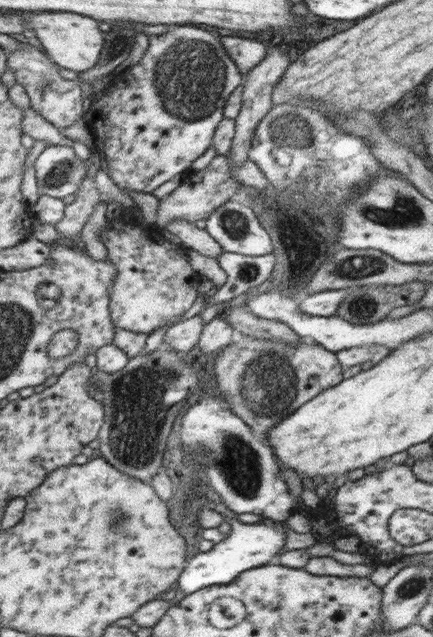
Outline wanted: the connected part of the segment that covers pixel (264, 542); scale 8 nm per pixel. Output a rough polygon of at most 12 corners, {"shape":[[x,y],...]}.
{"shape":[[224,502],[232,531],[187,561],[185,596],[233,583],[282,554],[285,522],[244,525]]}

